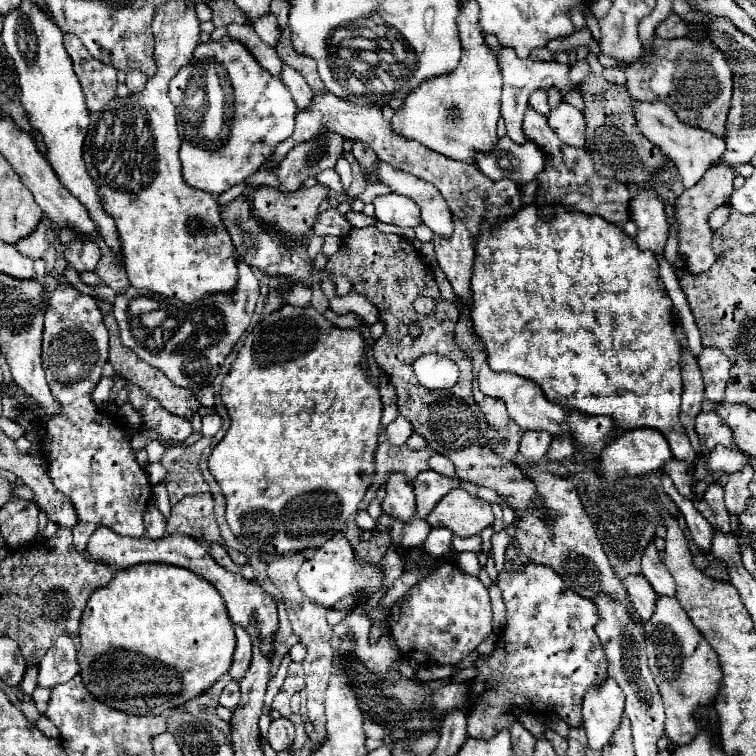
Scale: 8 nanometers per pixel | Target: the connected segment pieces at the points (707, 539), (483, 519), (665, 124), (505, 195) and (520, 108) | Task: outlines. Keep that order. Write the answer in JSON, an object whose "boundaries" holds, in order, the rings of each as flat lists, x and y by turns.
{"boundaries":[[[662,474,662,488,664,492,672,498,672,502,680,508,682,516,686,518,686,524,688,524,688,530,692,534,692,540,696,542,696,546,704,552,704,554,710,554,712,550,712,526,702,518,702,514,696,510,696,506,692,504,690,498,684,498,680,496,680,492,676,490,676,486,672,484,672,480,668,478,668,474]],[[466,490,448,492,440,504,430,512,428,524,432,528,448,528,456,536,478,536,484,528,494,524,494,514,488,502,472,498]],[[636,100,634,118,636,118,640,132,676,164,676,168,684,180,684,188,692,188,704,176,704,172,710,168,710,164,724,154,724,148,726,148,724,138,714,136,708,130,700,130,700,128,682,124,676,118,676,114,672,112,672,108,668,108,668,104,664,104,664,102,638,102]],[[316,94,314,102,312,102,312,110,298,112,294,134,288,140,280,142,274,150,276,160,280,162,288,154,288,150,294,148,294,144,300,144,300,142,306,142,306,140,314,138,320,132,322,126,326,126,332,132,342,134,344,138,360,140,360,142,368,144,378,154,378,158,382,162,390,164,396,170,418,176,424,182,434,184,440,190,440,194,444,196,452,216,458,218,460,222,464,222,464,226,470,232,474,242,478,238,478,230,480,230,482,222,488,222,490,226,498,226,506,218,512,218,520,208,520,192,518,192,516,182,512,182,512,180,492,182,474,164,450,160,446,156,440,156,436,152,428,150,420,142,406,140,404,136,396,134,392,130,390,122,384,122,382,106,378,106,378,104,354,104,354,102,336,98,334,94]],[[502,48,496,58,498,58,498,64,500,64,502,76,504,76,502,118,504,118,504,122,506,122,508,138,514,140,516,144,524,144,524,142,526,142,524,130,522,130,522,118,524,118,524,112,526,112,528,96,530,96,534,90,538,90,538,88,550,90,550,88,554,86,562,96,566,96,566,94,572,92,572,90,580,92,580,84,574,84,574,82,570,80,570,76,568,76,568,72,570,72,570,66,568,66,568,64,560,64,560,62,538,62,538,60,532,60,532,58,518,58,512,48]]]}

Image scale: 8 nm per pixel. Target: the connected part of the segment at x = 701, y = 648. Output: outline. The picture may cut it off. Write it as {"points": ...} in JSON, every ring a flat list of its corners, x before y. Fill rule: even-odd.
{"points":[[660,596,656,602,654,616,644,624,648,668,652,670,654,682,658,684,660,696,666,710,666,736,672,748,690,744,698,734,698,720,694,712,702,706,712,706,722,684,720,662,712,646,704,640,700,630,692,624,684,608,676,598]]}

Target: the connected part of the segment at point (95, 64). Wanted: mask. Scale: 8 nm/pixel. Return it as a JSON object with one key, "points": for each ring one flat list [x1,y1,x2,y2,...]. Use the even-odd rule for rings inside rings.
{"points":[[72,34,64,36,64,44,66,52,72,58,74,72,80,78,88,110,100,112,112,98,116,98,116,68,92,58,84,44]]}

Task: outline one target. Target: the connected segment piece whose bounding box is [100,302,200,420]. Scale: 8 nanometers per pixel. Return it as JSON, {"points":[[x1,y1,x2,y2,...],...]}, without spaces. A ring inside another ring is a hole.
{"points":[[102,302,102,304,100,304,100,310,102,310,102,316,104,316,104,324,106,324,108,332,110,332,110,354,108,354,108,356,110,356,110,364,112,364,112,368,114,368,114,372,116,372,120,378,124,378,124,380,136,384,138,388,142,388,144,392,148,392,148,396,156,398,170,414,182,416,182,418,188,418,188,420,190,420,190,418,200,410,200,402,196,400,194,392,192,392,192,390,184,390,184,388,176,388,176,384,172,384,160,370,150,368,148,364,140,362,136,354,132,354,126,346,122,346,120,336,118,336,118,324,116,324,116,318,112,316,112,306,106,304,106,302]]}

